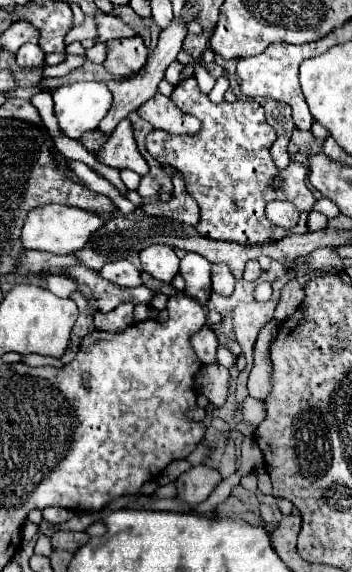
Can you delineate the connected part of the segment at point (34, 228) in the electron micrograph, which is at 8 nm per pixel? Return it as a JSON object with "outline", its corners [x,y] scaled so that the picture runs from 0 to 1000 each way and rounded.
{"outline":[[[122,358],[122,362],[105,362],[82,372],[82,379],[65,393],[60,421],[65,421],[71,435],[190,446],[190,442],[224,439],[224,432],[241,432],[241,425],[259,418],[259,411],[295,392],[298,379],[241,369],[241,365],[179,362],[179,358]]]}

